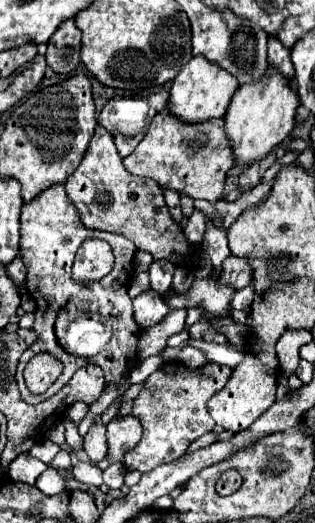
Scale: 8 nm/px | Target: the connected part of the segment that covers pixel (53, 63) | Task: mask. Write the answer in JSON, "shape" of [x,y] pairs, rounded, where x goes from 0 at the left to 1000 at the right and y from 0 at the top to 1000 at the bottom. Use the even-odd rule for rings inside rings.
{"shape":[[[235,36],[203,40],[152,78],[146,117],[178,140],[222,140],[254,124],[260,59]]]}

